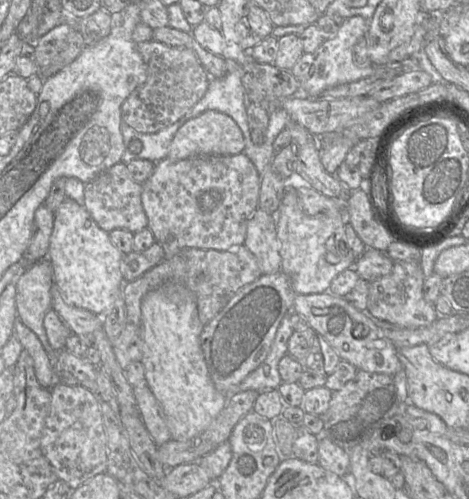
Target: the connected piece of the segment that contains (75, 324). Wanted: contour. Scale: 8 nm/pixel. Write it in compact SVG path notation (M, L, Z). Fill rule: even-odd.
M55 283L51 288L51 298L51 309L60 316L72 334L88 338L92 344L92 335L97 329L103 327L103 318L88 310L68 304Z

